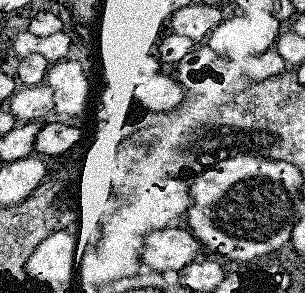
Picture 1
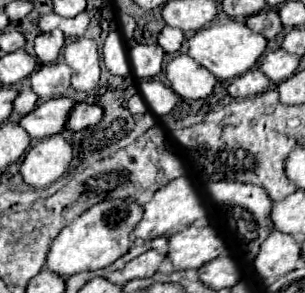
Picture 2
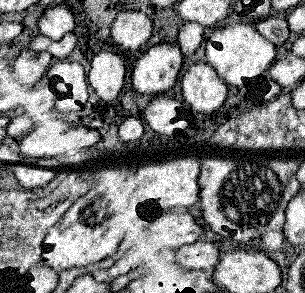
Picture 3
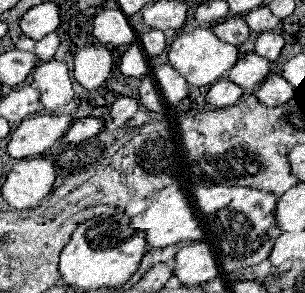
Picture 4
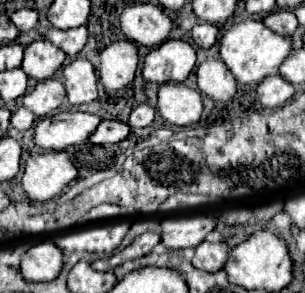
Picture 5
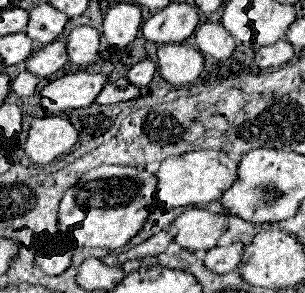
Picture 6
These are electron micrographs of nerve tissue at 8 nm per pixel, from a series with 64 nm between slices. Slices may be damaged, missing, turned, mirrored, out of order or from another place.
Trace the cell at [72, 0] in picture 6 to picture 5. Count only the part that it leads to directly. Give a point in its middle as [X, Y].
[71, 42]

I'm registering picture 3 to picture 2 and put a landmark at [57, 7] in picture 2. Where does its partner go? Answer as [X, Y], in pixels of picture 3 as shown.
[40, 31]

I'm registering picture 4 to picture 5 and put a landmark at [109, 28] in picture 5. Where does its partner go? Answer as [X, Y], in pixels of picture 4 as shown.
[83, 31]

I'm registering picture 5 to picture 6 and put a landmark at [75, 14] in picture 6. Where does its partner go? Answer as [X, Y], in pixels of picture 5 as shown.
[75, 47]

